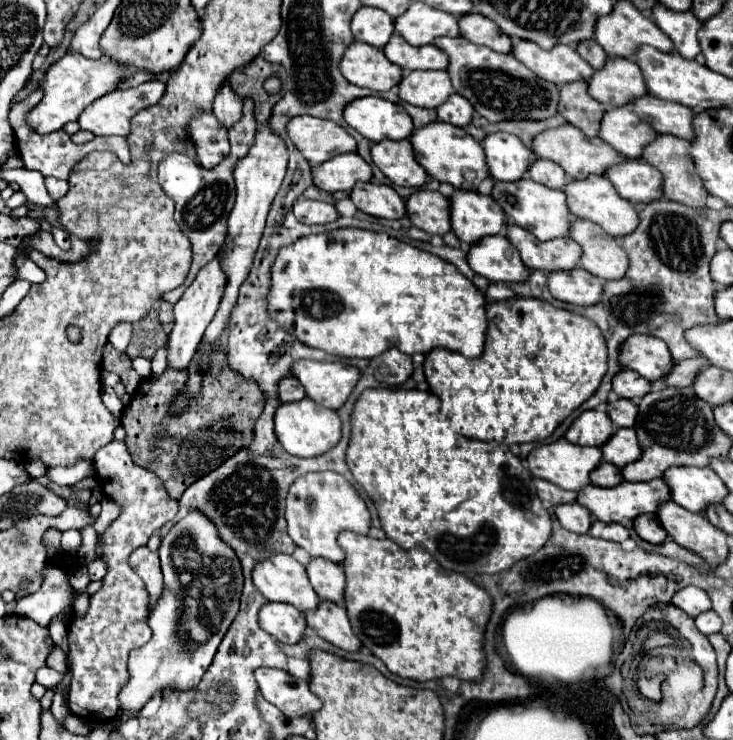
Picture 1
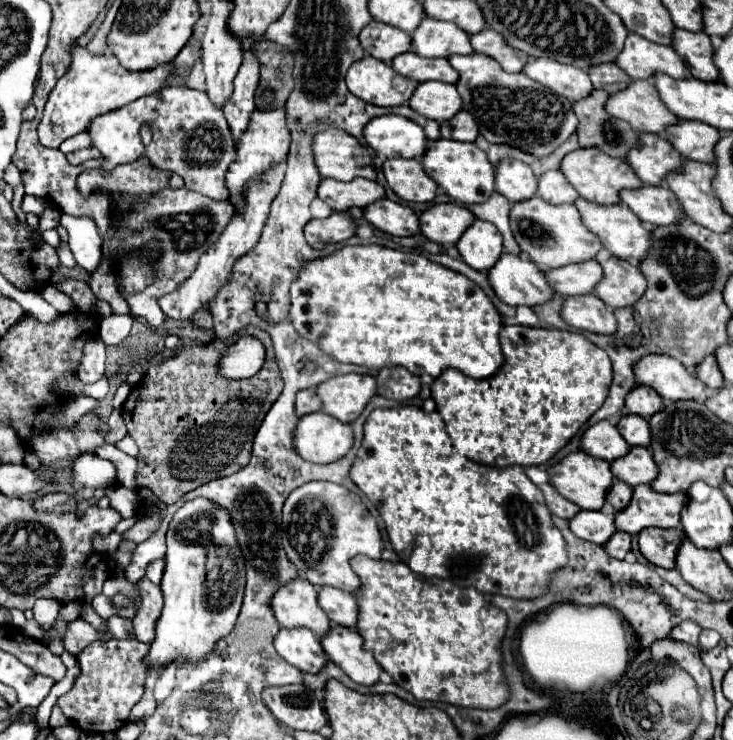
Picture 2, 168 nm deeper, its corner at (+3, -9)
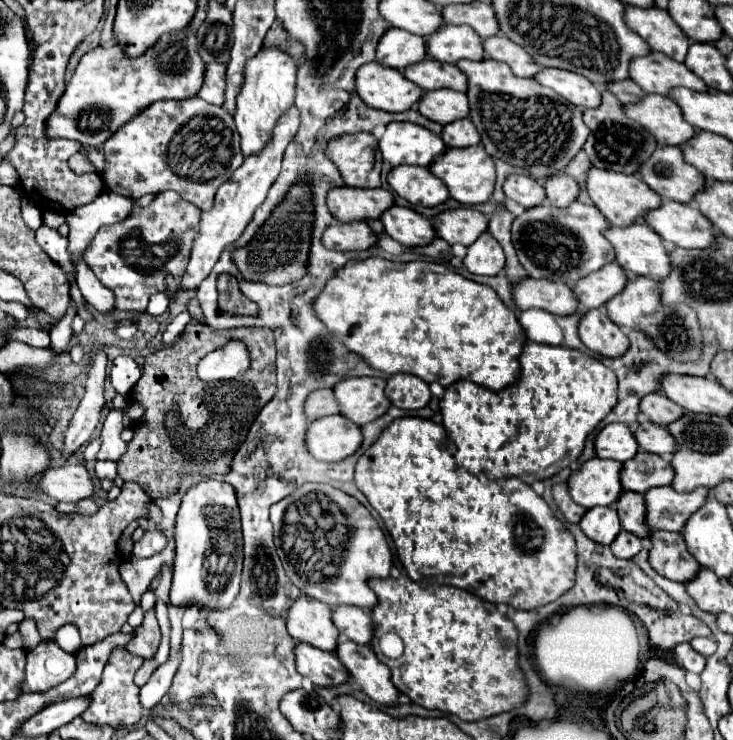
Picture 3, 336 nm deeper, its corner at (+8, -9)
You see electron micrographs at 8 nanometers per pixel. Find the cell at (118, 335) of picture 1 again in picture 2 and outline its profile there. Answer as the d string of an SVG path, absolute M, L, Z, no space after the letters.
M111 314L107 318L101 320L101 326L99 326L99 336L101 340L107 344L107 346L117 346L119 342L123 342L131 330L131 322L133 318L127 314L127 316L117 316L117 314Z

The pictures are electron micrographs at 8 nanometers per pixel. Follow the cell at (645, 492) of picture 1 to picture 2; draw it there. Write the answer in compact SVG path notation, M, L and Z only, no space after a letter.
M635 486L629 506L615 512L615 526L627 534L637 534L647 526L675 528L683 504L683 492L659 494L651 486Z

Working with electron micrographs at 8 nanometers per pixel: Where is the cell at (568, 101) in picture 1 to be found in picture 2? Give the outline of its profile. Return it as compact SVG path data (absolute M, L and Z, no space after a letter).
M593 90L589 96L573 102L573 110L579 120L579 146L595 146L613 158L623 158L625 150L633 146L637 132L627 122L621 122L619 118L613 118L603 110L607 96L609 94L605 90Z

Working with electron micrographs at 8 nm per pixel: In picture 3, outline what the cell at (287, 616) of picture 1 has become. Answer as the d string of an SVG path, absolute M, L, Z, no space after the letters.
M296 644L296 668L302 676L310 678L314 686L330 688L340 686L350 680L350 672L336 658L336 654L328 654L324 650L316 650L308 644Z

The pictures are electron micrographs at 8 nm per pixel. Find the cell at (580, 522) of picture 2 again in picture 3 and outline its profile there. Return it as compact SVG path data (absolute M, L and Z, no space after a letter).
M614 506L608 508L590 508L580 520L580 528L588 538L600 544L612 544L620 532L620 520Z

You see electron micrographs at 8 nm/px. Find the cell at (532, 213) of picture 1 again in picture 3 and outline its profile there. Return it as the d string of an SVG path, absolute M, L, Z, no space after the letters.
M574 202L570 208L556 208L552 204L536 206L518 216L512 224L512 242L520 264L532 278L546 278L576 286L584 276L600 270L616 260L612 244L604 238L610 222L596 206Z

